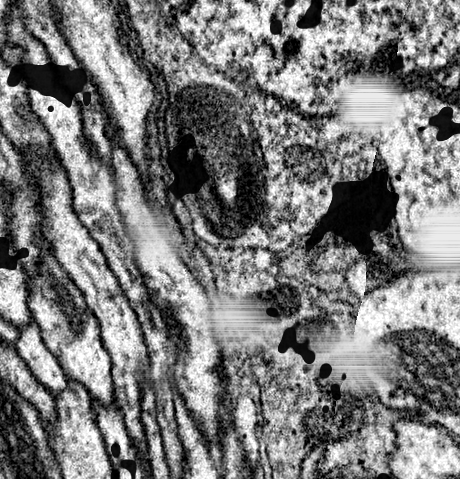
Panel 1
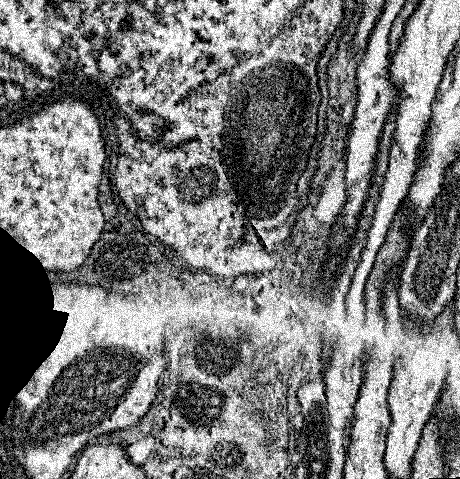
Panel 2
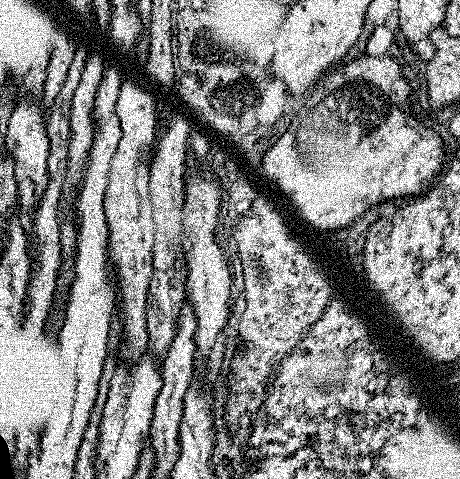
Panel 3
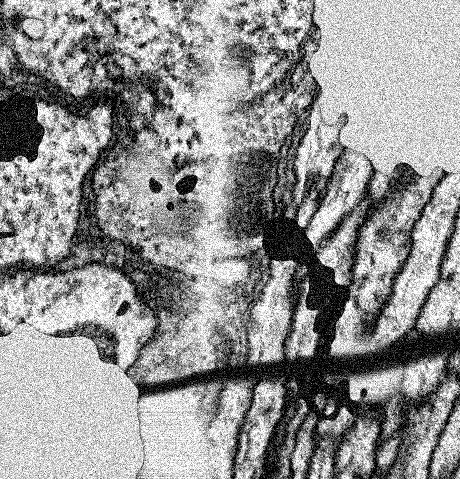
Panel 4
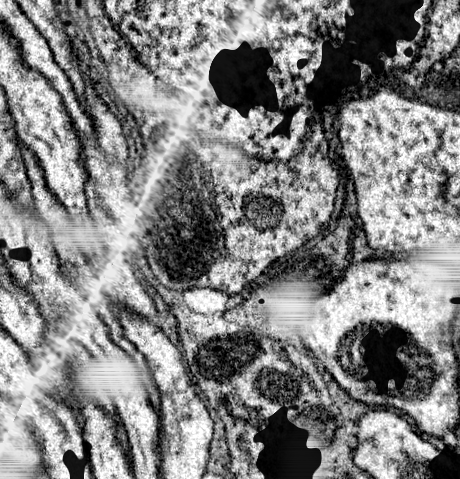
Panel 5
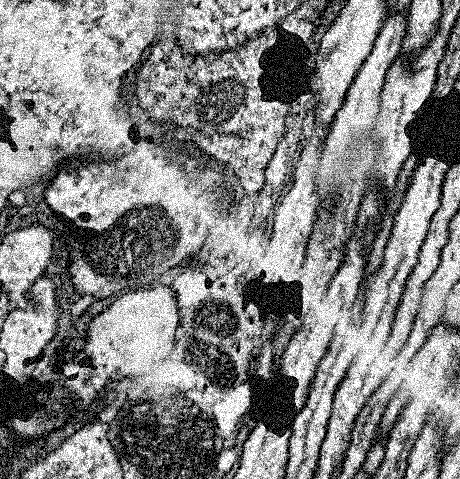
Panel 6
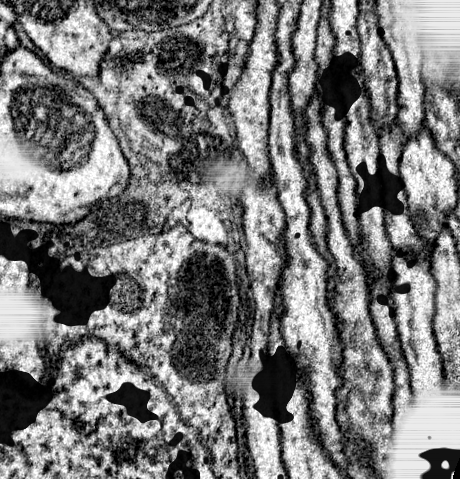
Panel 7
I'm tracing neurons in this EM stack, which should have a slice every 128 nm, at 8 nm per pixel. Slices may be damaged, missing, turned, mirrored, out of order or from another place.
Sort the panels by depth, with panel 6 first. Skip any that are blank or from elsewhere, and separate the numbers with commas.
6, 3, 4, 7, 5, 1, 2

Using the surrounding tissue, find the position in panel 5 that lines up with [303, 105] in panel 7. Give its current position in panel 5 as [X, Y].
[136, 439]

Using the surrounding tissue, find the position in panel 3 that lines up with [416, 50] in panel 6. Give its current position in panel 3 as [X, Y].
[138, 385]

